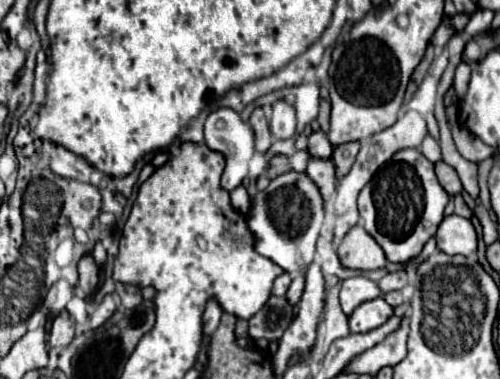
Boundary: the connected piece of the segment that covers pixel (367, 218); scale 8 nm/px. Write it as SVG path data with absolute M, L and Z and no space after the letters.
M403 149L403 151L397 151L373 175L373 179L359 193L359 213L361 213L363 227L383 247L387 261L393 261L393 263L409 261L409 259L413 259L415 255L421 253L421 249L427 243L427 239L431 235L435 235L439 223L443 221L443 209L445 209L447 203L449 203L449 193L437 181L435 165L419 149Z

